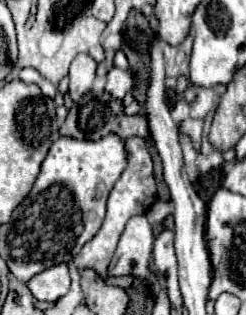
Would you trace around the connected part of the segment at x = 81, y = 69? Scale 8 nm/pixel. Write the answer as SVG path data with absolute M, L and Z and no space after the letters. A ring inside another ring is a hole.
M79 53L69 69L69 95L73 101L77 101L81 95L85 95L95 79L97 63L87 53Z

